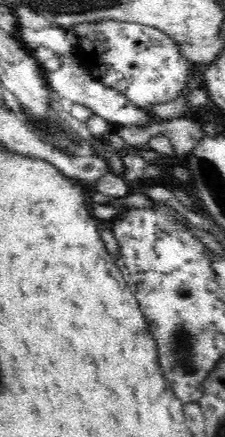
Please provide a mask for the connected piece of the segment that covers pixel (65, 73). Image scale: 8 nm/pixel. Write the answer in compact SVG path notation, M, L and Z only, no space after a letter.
M58 56L58 58L61 60L60 68L45 73L47 86L58 98L68 99L70 102L87 106L94 115L98 115L116 127L146 126L146 124L154 122L154 117L150 111L136 106L123 94L104 86L99 80L93 79L75 56Z

